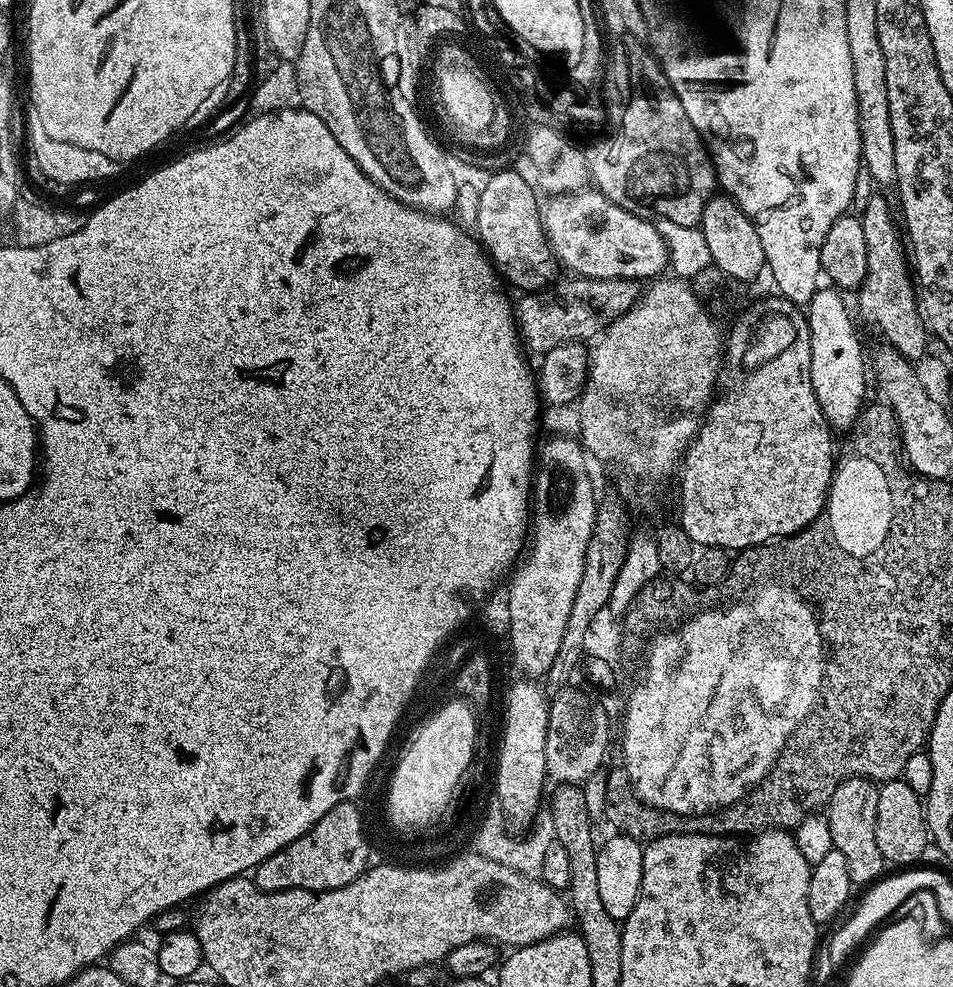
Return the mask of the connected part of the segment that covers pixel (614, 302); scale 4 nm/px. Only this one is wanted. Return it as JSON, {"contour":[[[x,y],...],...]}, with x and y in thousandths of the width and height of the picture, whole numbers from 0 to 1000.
{"contour":[[[596,282],[596,284],[591,288],[591,286],[584,287],[582,290],[576,291],[574,294],[568,294],[565,296],[556,296],[550,299],[547,299],[539,308],[539,315],[541,317],[541,330],[546,334],[547,345],[555,358],[563,357],[563,359],[570,359],[576,357],[581,351],[587,349],[599,349],[601,347],[617,347],[622,342],[629,341],[630,337],[642,327],[643,324],[647,324],[653,318],[657,318],[667,309],[667,305],[672,302],[672,297],[674,295],[673,289],[665,284],[615,284],[612,282]]]}

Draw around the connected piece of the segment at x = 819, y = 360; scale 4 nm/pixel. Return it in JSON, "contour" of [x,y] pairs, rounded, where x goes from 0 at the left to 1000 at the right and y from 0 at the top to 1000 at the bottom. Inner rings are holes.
{"contour":[[[857,291],[856,297],[846,310],[848,333],[850,334],[850,387],[854,387],[854,399],[858,403],[858,411],[863,411],[863,419],[869,433],[874,436],[890,436],[900,424],[909,409],[907,403],[907,353],[902,350],[902,340],[894,329],[894,320],[886,309],[886,304],[876,291]]]}

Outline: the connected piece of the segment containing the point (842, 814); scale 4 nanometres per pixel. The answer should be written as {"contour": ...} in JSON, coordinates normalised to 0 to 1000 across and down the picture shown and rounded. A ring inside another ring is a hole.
{"contour":[[[905,787],[885,790],[869,810],[867,826],[871,833],[873,857],[879,861],[879,865],[888,868],[888,877],[892,881],[895,897],[911,898],[924,891],[930,883],[930,873],[925,869],[925,861],[921,861],[921,848],[917,845],[921,830],[920,795]]]}

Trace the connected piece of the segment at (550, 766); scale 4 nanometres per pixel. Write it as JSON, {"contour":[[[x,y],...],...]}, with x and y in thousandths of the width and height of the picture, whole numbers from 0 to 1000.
{"contour":[[[604,695],[591,697],[577,709],[576,739],[573,740],[574,789],[584,794],[612,795],[621,784],[632,778],[638,762],[638,749],[642,746],[643,730],[639,728],[631,710],[616,705]]]}

